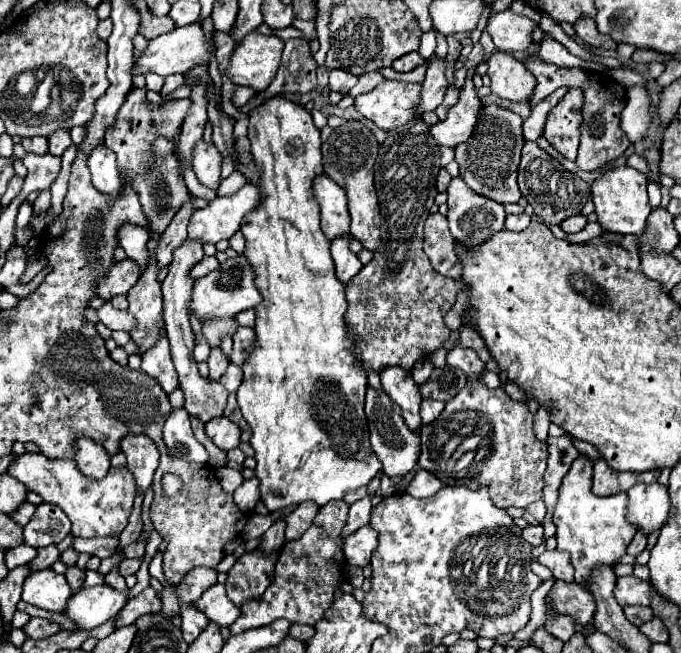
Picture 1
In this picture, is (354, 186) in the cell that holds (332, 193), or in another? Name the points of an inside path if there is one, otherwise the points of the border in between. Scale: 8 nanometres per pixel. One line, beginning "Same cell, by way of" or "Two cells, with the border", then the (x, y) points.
Two cells, with the border (324, 174), (333, 179), (337, 185), (340, 185), (341, 189), (345, 190), (350, 215), (350, 236)

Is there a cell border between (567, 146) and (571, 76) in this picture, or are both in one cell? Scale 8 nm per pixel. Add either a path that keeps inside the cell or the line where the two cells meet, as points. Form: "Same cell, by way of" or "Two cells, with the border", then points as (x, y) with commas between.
Two cells, with the border (568, 88), (580, 87), (584, 93), (584, 105), (582, 108), (583, 122), (580, 128), (581, 138), (580, 145), (578, 148), (578, 155), (575, 162)

